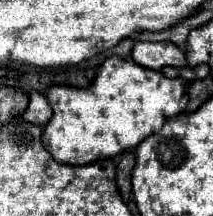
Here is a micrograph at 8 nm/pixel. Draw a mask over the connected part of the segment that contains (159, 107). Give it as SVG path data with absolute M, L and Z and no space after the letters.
M111 56L99 66L94 82L88 88L51 86L47 90L53 116L43 130L42 142L61 164L93 164L127 152L145 140L145 136L157 134L187 104L185 82L181 78L167 78L119 56Z

